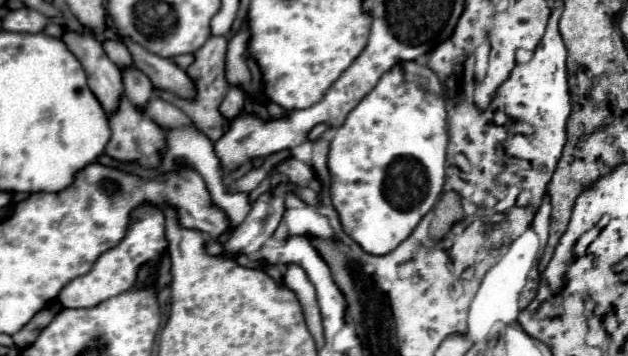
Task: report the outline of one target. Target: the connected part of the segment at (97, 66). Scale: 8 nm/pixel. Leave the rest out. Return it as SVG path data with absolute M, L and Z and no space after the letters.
M65 33L63 41L85 67L89 89L99 99L103 111L107 115L115 113L123 95L123 77L121 69L105 55L101 41L93 39L93 35L77 33Z

